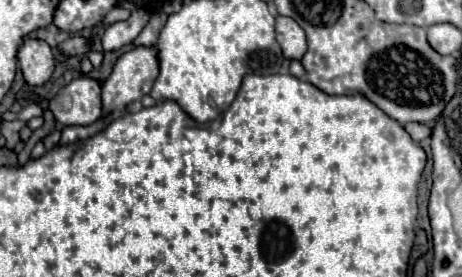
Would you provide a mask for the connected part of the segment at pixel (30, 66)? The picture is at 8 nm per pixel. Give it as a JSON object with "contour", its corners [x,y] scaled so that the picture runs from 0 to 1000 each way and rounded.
{"contour":[[[58,137],[45,159],[37,209],[45,231],[45,260],[54,274],[54,296],[63,310],[93,310],[110,282],[123,231],[106,159],[76,137]]]}

